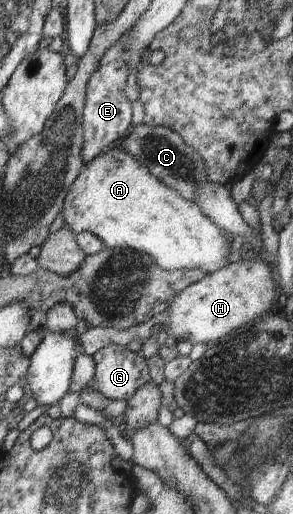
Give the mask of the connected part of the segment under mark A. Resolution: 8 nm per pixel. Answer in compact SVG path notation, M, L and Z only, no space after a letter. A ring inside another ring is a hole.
M118 148L108 149L83 165L78 177L67 188L62 214L65 227L72 233L89 231L99 237L106 248L132 249L146 253L156 261L156 265L160 265L160 269L166 271L200 269L205 274L214 273L228 265L231 249L238 246L231 244L228 241L229 235L219 225L214 225L194 202L158 181L130 153Z

